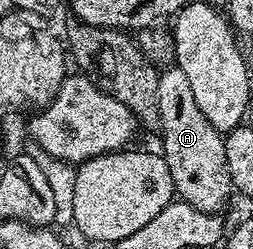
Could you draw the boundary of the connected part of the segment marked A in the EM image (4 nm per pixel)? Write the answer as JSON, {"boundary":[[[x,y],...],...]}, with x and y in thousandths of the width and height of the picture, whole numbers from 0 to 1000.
{"boundary":[[[668,261],[656,285],[640,281],[621,305],[621,353],[636,474],[628,606],[676,679],[696,795],[822,863],[885,851],[885,831],[905,815],[905,779],[929,767],[913,679],[897,679],[889,542],[858,526],[818,470],[802,470],[723,277]]]}

